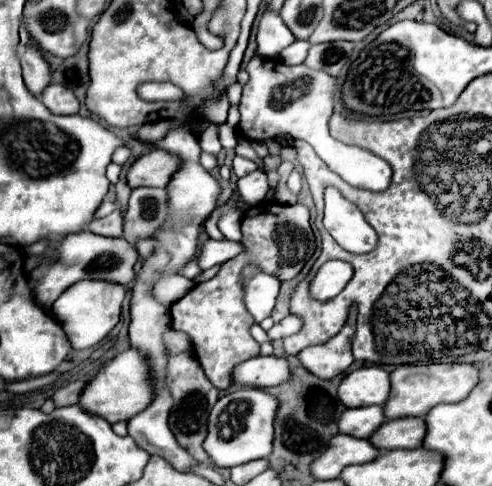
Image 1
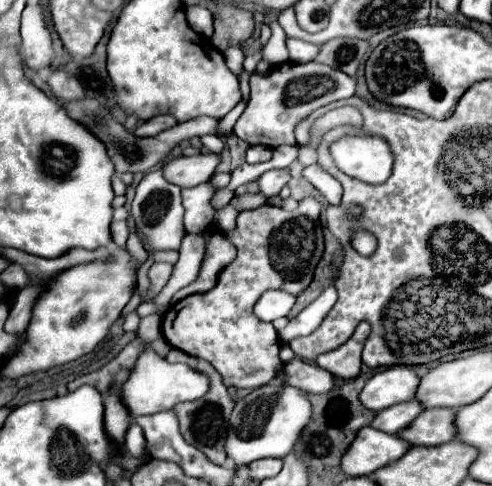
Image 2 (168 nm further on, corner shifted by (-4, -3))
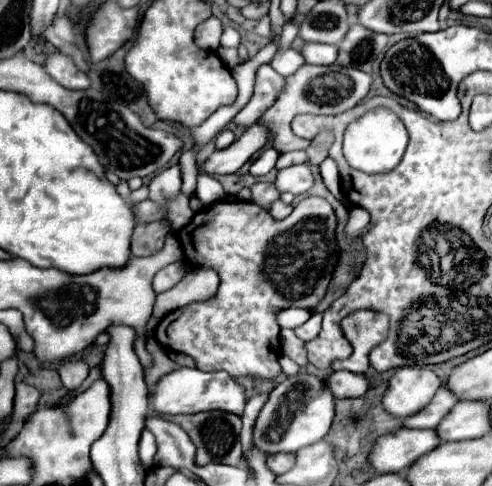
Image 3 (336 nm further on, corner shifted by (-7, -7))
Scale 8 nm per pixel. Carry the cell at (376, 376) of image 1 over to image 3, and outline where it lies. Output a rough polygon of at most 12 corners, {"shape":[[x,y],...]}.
{"shape":[[420,365],[390,379],[384,409],[396,417],[422,411],[444,381]]}

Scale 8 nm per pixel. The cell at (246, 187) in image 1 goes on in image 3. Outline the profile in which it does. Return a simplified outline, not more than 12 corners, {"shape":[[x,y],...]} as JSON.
{"shape":[[308,165],[278,171],[278,191],[302,195],[314,185]]}

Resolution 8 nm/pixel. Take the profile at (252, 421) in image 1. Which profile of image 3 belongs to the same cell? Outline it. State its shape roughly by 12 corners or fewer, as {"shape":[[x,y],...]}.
{"shape":[[286,377],[254,427],[266,453],[326,437],[336,397],[324,379]]}

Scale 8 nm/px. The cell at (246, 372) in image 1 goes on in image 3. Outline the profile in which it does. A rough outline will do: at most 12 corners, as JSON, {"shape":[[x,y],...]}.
{"shape":[[336,371],[326,381],[338,399],[364,397],[366,375]]}

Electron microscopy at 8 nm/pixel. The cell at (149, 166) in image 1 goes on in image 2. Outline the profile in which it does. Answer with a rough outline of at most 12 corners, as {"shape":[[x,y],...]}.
{"shape":[[219,155],[171,157],[163,175],[177,187],[205,183]]}

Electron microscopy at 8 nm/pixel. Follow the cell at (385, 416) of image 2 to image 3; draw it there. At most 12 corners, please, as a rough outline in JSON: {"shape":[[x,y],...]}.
{"shape":[[440,387],[434,401],[404,419],[404,427],[438,427],[458,403],[458,395]]}

